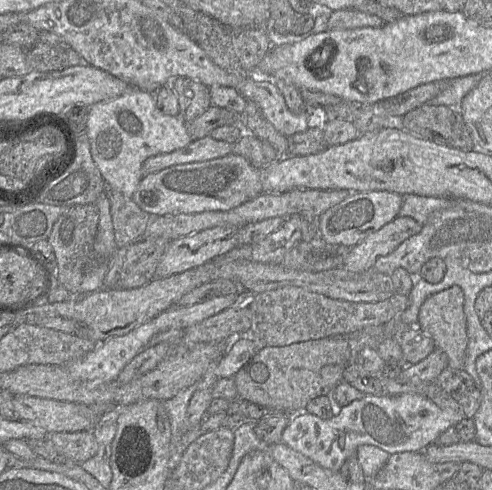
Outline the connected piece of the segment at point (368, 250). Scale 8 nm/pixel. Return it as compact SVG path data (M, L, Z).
M397 216L356 245L351 246L342 268L350 272L372 270L377 259L390 254L406 239L419 233L422 225L411 217Z

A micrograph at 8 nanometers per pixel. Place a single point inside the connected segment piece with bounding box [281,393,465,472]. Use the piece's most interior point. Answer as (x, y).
(411, 422)

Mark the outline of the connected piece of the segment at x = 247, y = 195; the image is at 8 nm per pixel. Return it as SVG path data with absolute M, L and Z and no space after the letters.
M230 153L224 157L174 165L143 176L132 201L153 216L227 211L263 193L259 169L243 156Z

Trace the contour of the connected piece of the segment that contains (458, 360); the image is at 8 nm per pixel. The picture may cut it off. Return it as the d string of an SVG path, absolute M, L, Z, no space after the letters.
M452 286L427 297L420 307L417 327L434 340L436 349L446 353L448 357L447 368L463 369L468 338L464 313L464 294L460 287Z

